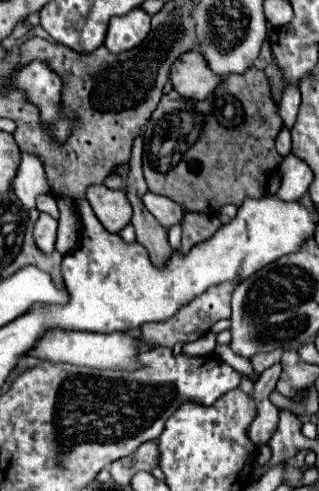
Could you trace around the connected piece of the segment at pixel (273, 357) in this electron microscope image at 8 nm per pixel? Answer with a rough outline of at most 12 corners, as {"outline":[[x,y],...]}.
{"outline":[[283,348],[270,354],[256,354],[250,362],[254,372],[250,380],[258,380],[268,366],[280,361]]}

